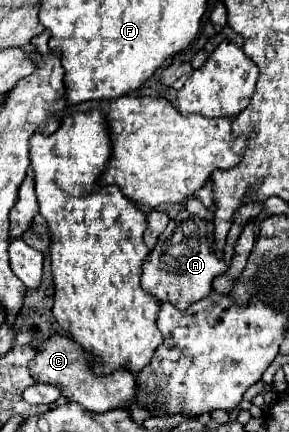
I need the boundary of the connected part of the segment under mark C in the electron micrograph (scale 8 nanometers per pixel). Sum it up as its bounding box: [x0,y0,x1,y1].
[28,336,138,412]

